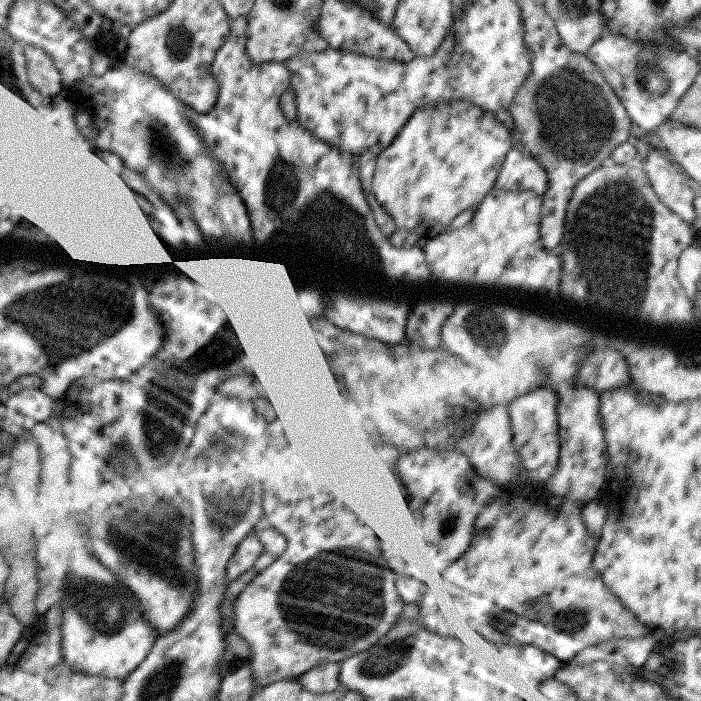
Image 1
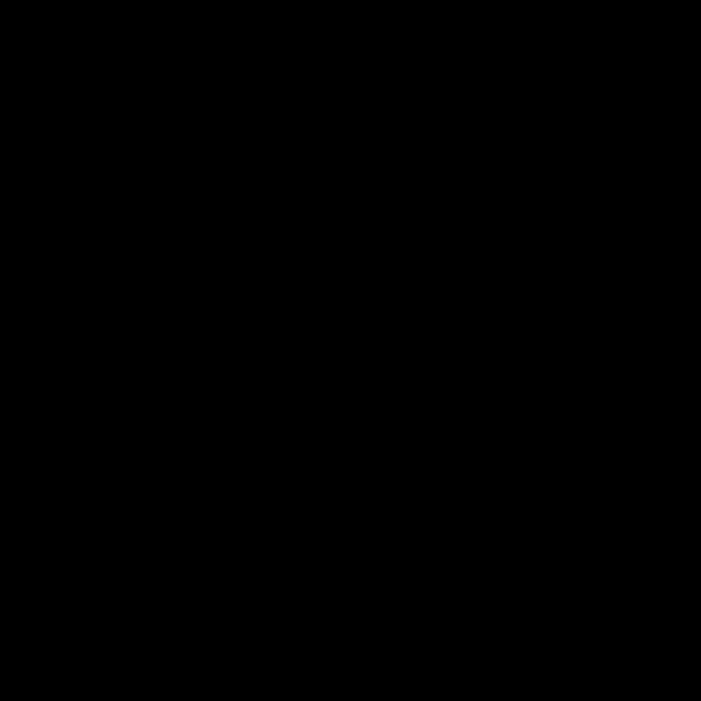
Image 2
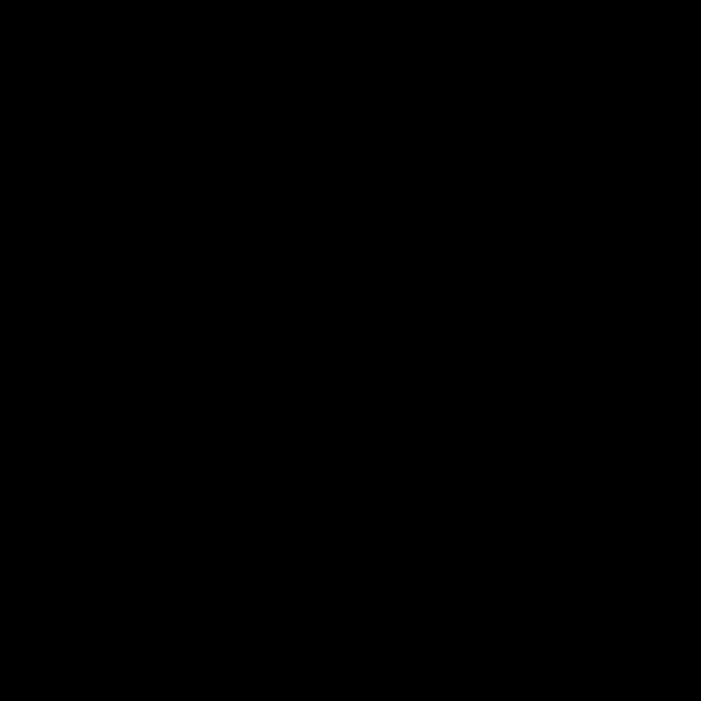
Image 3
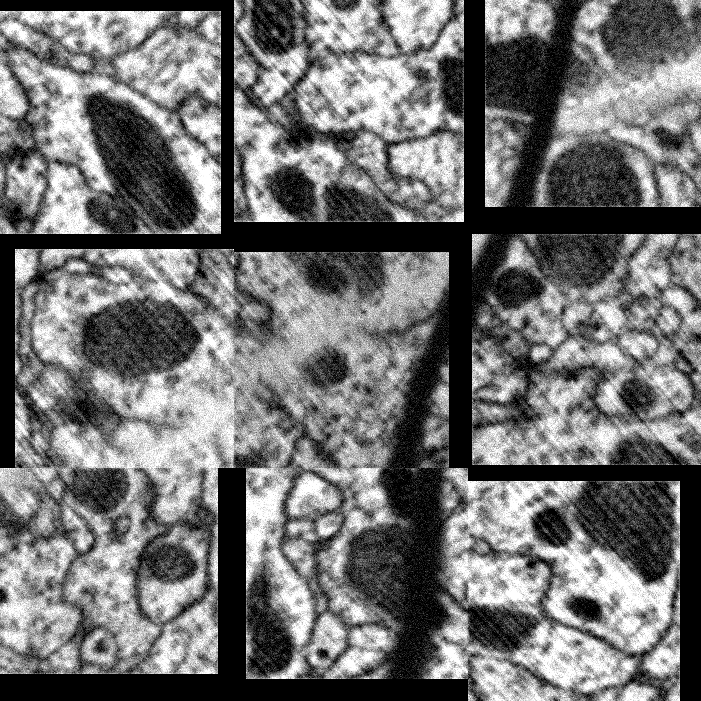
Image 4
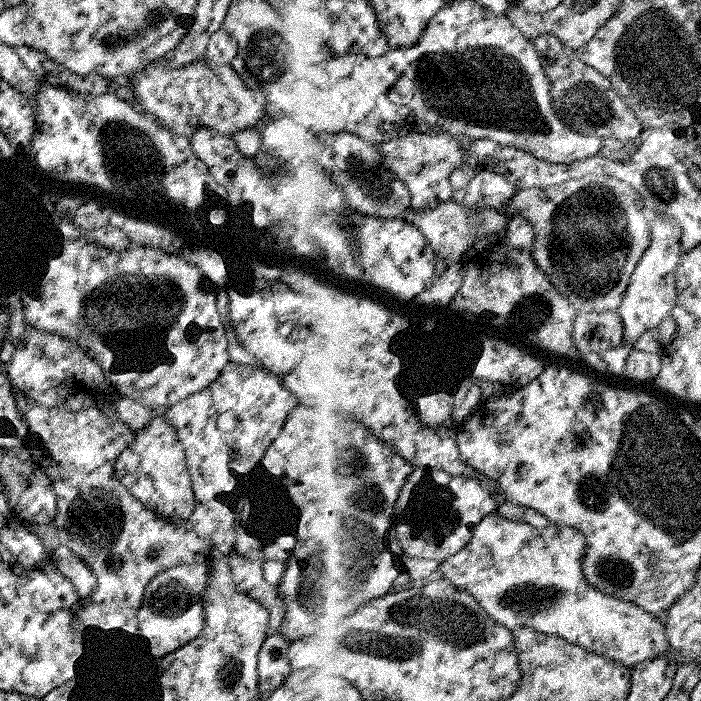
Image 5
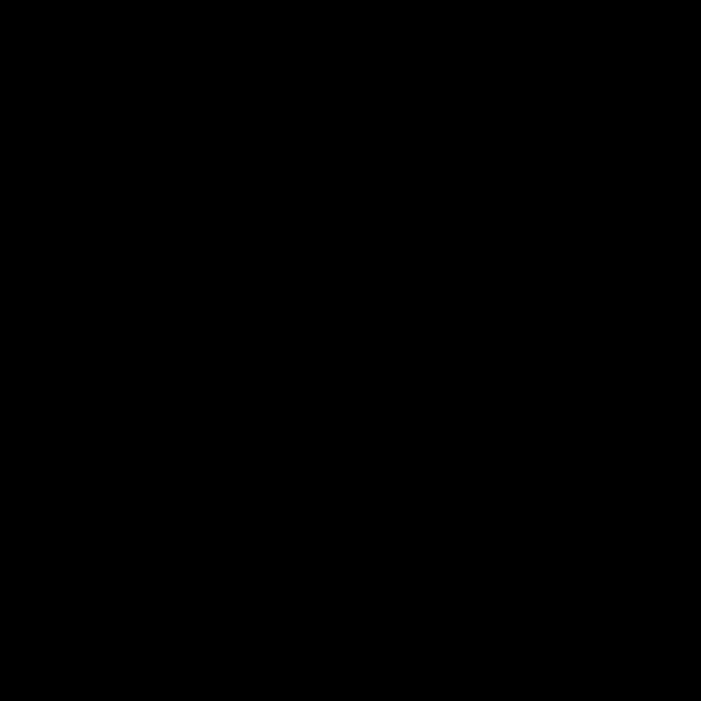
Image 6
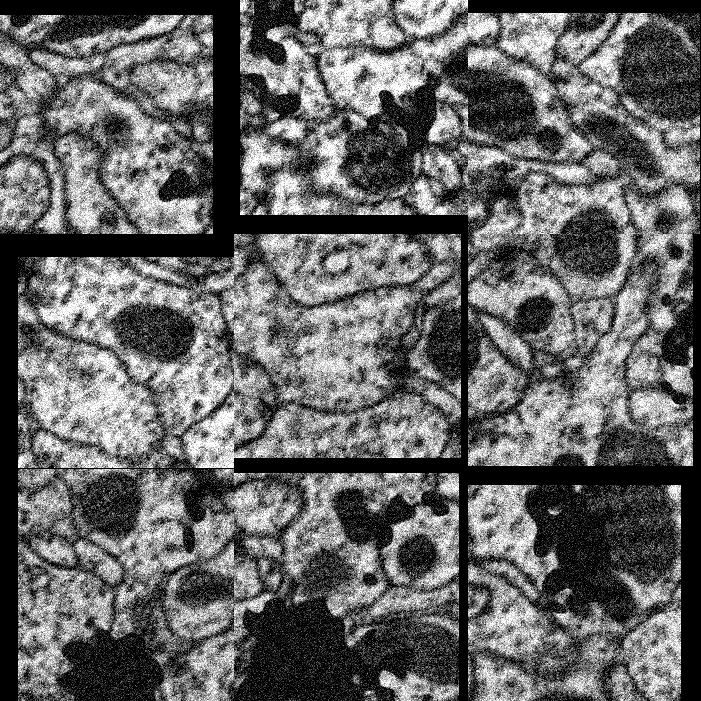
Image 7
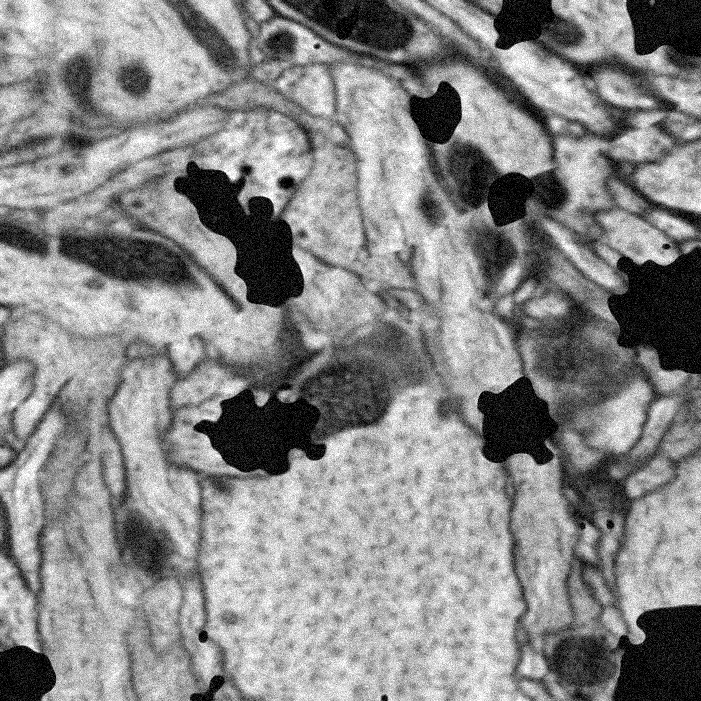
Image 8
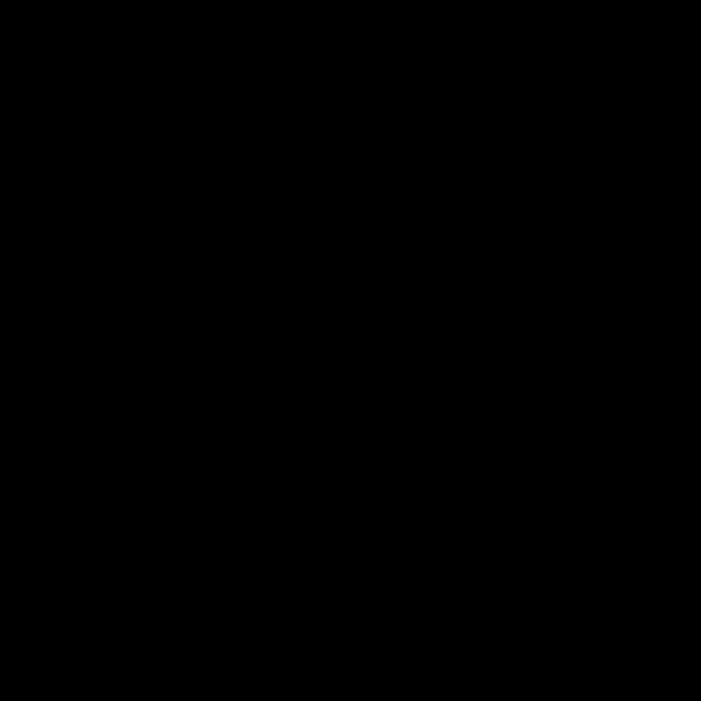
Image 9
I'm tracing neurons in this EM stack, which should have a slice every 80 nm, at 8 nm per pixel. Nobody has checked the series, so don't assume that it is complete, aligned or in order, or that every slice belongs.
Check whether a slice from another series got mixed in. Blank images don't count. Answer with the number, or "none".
8

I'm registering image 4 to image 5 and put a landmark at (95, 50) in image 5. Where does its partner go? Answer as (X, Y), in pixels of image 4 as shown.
(87, 32)

